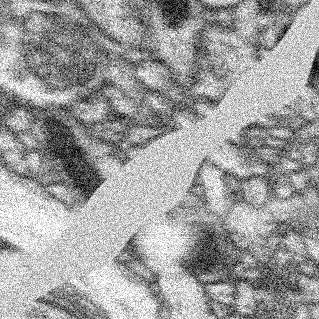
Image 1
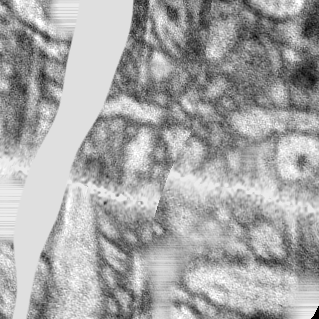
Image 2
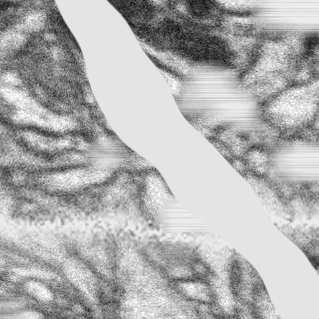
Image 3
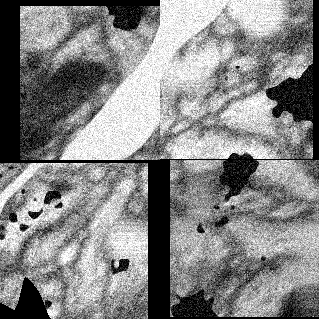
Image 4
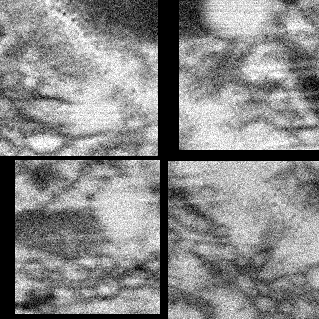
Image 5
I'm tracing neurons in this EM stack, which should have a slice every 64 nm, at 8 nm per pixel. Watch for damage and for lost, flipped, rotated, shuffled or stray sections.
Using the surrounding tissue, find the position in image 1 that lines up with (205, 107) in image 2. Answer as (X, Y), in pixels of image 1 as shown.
(248, 147)

